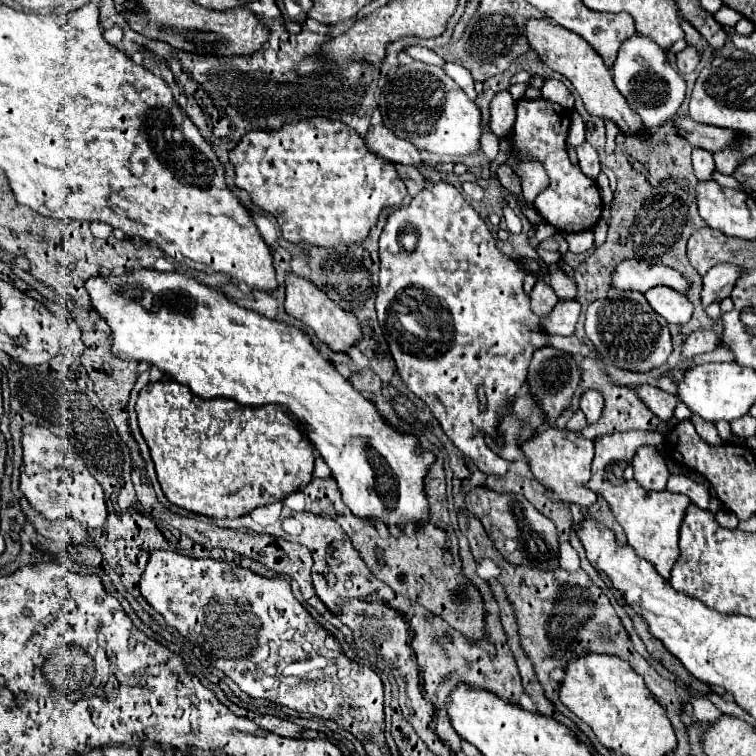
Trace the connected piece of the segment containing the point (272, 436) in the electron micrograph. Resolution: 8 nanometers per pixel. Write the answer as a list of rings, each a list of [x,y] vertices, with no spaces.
[[[166,379],[140,391],[136,413],[166,499],[186,511],[236,519],[256,507],[284,501],[312,479],[314,447],[286,407],[244,407],[226,397],[202,399]]]

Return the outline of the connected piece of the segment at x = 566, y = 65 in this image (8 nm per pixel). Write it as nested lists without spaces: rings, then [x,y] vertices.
[[[530,19],[524,25],[524,29],[526,29],[524,35],[526,35],[530,47],[540,55],[544,65],[562,73],[566,79],[570,79],[570,83],[582,97],[584,107],[590,115],[596,115],[602,119],[612,119],[620,127],[620,131],[626,135],[638,133],[642,129],[638,115],[626,105],[626,99],[622,97],[622,93],[618,93],[616,85],[612,83],[612,73],[606,69],[606,65],[598,57],[598,53],[594,53],[594,49],[590,49],[590,45],[586,45],[586,41],[582,41],[582,37],[578,37],[576,33],[572,33],[568,29],[562,29],[560,25],[552,25],[548,19]]]

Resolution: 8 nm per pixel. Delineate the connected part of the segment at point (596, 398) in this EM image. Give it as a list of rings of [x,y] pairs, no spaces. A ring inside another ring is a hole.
[[[586,391],[580,399],[580,409],[584,411],[588,423],[598,421],[598,417],[602,415],[602,407],[604,407],[604,401],[598,391]]]

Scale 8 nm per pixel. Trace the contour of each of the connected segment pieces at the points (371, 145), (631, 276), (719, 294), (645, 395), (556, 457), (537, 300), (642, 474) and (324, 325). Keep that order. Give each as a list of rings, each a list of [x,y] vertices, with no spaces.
[[[372,125],[364,137],[364,143],[370,153],[404,165],[418,165],[420,163],[420,151],[406,139],[396,137],[390,129],[384,125]]]
[[[628,259],[616,265],[612,271],[612,287],[618,291],[640,291],[646,293],[656,285],[672,287],[680,293],[686,291],[686,279],[678,275],[674,269],[660,263],[646,263]]]
[[[718,265],[710,269],[710,273],[702,279],[702,307],[708,307],[710,303],[722,301],[730,295],[730,289],[734,287],[734,281],[738,277],[738,269],[732,265]]]
[[[638,385],[636,393],[642,397],[642,401],[646,401],[646,405],[652,409],[654,415],[660,417],[660,421],[670,421],[674,407],[676,407],[676,397],[670,393],[660,391],[654,385]]]
[[[546,429],[534,435],[530,441],[522,443],[524,455],[530,459],[530,469],[536,481],[540,481],[546,489],[556,493],[564,503],[576,503],[590,507],[596,501],[596,493],[586,489],[586,481],[590,479],[590,463],[594,457],[592,441],[578,437],[566,429]]]
[[[538,281],[530,293],[530,301],[532,301],[532,311],[542,317],[552,311],[552,307],[558,303],[558,297],[548,283]]]
[[[640,447],[634,455],[634,479],[648,491],[663,491],[670,471],[666,457],[656,447]]]
[[[290,273],[286,277],[286,301],[284,301],[284,309],[288,315],[292,315],[294,319],[302,321],[304,325],[308,325],[316,337],[320,341],[324,341],[332,351],[346,351],[350,345],[354,345],[360,339],[360,329],[358,329],[358,321],[354,321],[354,315],[342,311],[342,307],[330,303],[324,293],[310,281]]]

